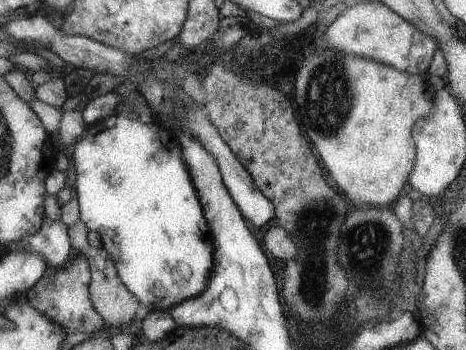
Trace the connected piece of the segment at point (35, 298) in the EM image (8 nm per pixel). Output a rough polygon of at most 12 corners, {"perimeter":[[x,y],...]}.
{"perimeter":[[84,258],[46,273],[28,305],[69,333],[103,321],[90,303]]}

